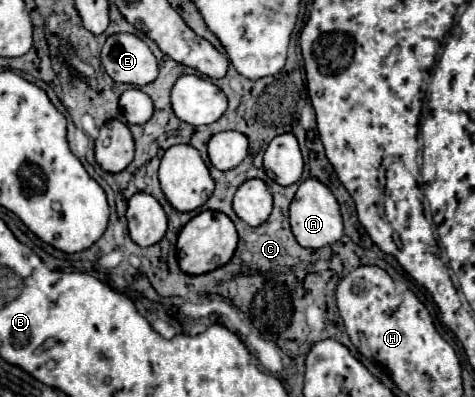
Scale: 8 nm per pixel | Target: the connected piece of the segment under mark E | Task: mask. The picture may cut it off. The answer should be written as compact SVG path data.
M113 34L101 50L105 72L115 82L145 86L159 74L157 58L135 34Z

